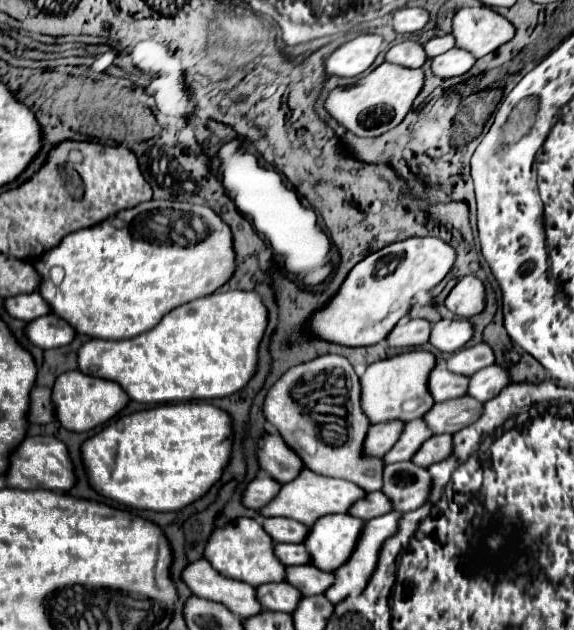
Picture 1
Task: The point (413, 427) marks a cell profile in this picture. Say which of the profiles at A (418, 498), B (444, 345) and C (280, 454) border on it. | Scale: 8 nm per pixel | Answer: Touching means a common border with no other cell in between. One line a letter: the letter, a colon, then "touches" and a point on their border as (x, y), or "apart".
A: touches (397, 461)
B: apart
C: apart

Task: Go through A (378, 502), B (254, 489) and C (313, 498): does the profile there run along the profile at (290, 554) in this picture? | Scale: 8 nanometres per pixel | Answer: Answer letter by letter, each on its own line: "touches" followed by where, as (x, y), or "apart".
A: apart
B: apart
C: apart

